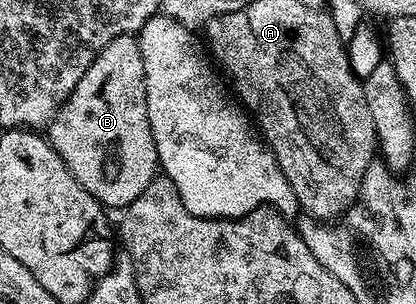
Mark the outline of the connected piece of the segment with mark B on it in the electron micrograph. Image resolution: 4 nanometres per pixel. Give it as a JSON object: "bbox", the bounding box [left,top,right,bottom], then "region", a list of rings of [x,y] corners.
{"bbox":[47,35,160,210],"region":[[[135,35],[114,38],[90,62],[86,74],[78,78],[78,86],[66,98],[66,102],[56,111],[51,124],[47,125],[48,141],[58,150],[66,162],[70,174],[105,209],[123,210],[128,207],[150,182],[158,175],[160,159],[154,146],[154,134],[150,130],[150,118],[146,114],[146,74],[142,70],[142,50]]]}

